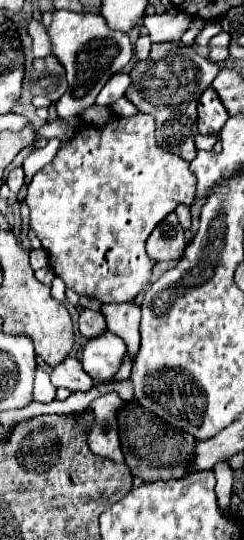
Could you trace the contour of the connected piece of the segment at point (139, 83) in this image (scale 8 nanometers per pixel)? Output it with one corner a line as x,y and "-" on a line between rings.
162,42
162,44
152,44
150,56
142,62
136,62
136,66
132,68
130,76
132,76
132,86
126,90
126,98
138,108
138,112
150,114
156,120
156,140
158,146
166,152
174,152
176,156
184,158
186,162
190,162
196,156
196,146
194,146
194,136
198,134
196,130
196,104
200,94
212,84
212,80
218,74
218,64
210,62
208,58
200,56
198,52
194,52
192,48
184,46
182,42

